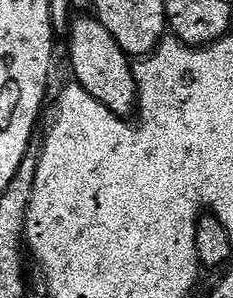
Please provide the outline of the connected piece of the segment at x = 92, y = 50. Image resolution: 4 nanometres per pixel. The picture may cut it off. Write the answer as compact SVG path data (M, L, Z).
M77 17L70 22L67 32L69 38L69 67L73 70L72 78L99 105L107 105L111 113L122 117L134 114L136 106L136 83L132 74L130 56L107 33L107 29L96 17Z

